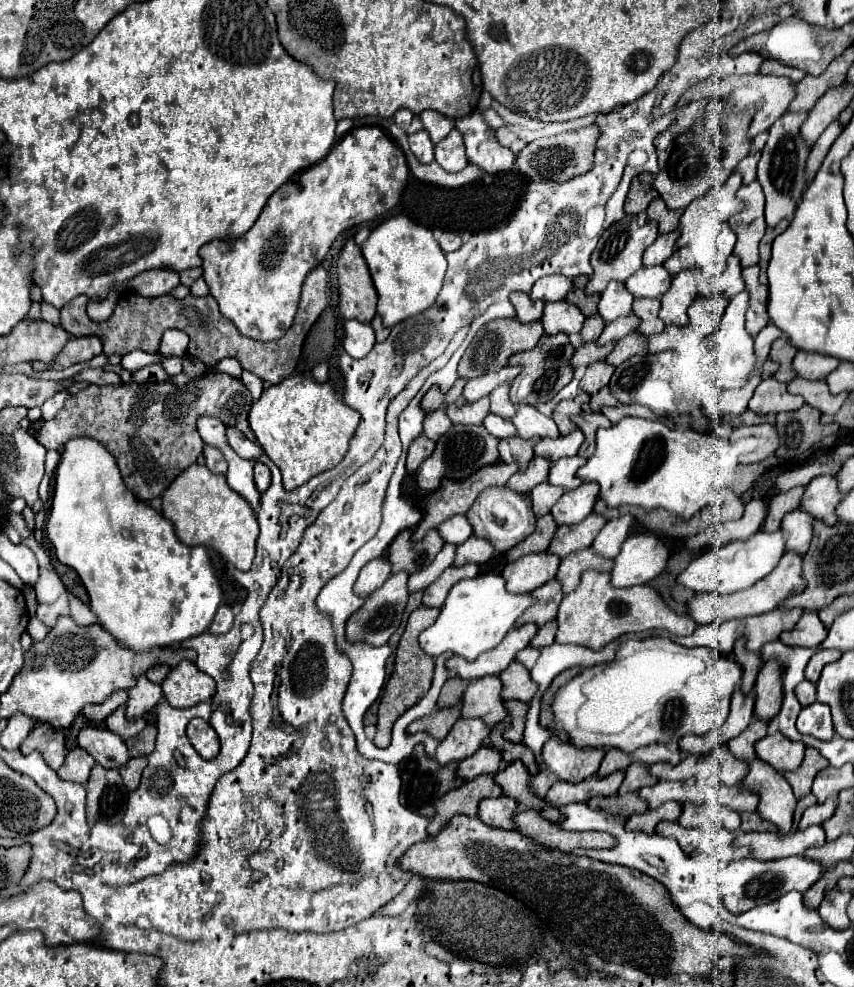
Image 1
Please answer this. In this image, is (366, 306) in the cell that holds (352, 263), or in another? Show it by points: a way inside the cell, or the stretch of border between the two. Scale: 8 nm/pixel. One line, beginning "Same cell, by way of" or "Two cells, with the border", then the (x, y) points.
Same cell, by way of (360, 285)

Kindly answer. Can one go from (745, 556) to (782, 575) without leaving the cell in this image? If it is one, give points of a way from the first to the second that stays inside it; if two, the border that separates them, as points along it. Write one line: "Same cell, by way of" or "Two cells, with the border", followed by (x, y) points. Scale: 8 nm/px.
Two cells, with the border (695, 594), (707, 592), (732, 594), (742, 589), (749, 589), (754, 583), (772, 573), (786, 552)

